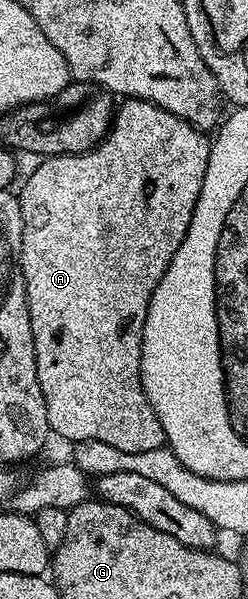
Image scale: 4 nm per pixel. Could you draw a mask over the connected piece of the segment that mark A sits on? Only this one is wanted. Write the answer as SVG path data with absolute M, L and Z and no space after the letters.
M128 98L121 102L124 103L121 106L119 103L108 133L97 146L91 150L85 150L82 154L58 154L45 157L41 161L44 163L33 168L32 175L24 182L24 187L18 190L24 221L20 267L24 273L26 300L34 336L38 384L46 400L49 431L55 437L57 434L60 438L69 438L69 443L72 444L101 442L110 444L110 448L119 448L122 452L137 454L158 450L165 445L162 424L158 424L158 416L154 416L154 408L150 408L150 400L146 400L146 392L142 388L140 379L142 332L146 324L146 312L150 308L154 288L158 288L166 268L170 268L170 260L174 260L174 252L178 252L190 228L190 220L194 216L198 192L202 192L202 180L206 176L212 148L209 135L205 131L196 129L186 120L166 112L162 107L146 102L142 98Z

